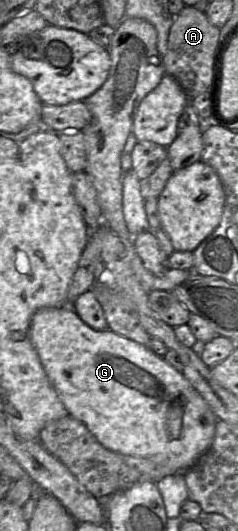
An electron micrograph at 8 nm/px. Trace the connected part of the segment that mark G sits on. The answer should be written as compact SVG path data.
M67 305L37 310L29 335L68 415L84 423L105 448L143 458L168 455L179 461L182 472L210 448L217 416L183 373L151 349L109 328L91 328Z

